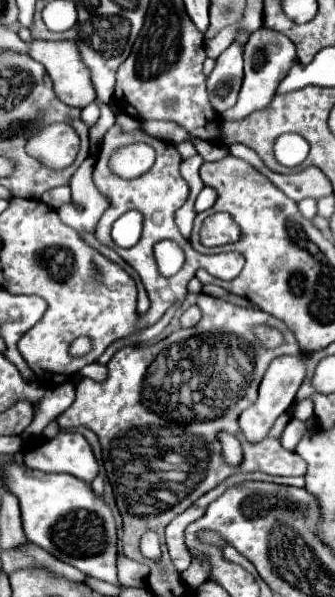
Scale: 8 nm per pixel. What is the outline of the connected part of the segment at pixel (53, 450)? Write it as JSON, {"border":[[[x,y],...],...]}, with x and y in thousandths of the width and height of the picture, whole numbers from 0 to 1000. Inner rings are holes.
{"border":[[[179,724],[143,740],[72,750],[72,777],[125,791],[197,791],[263,811],[293,794],[275,750],[233,724]]]}

